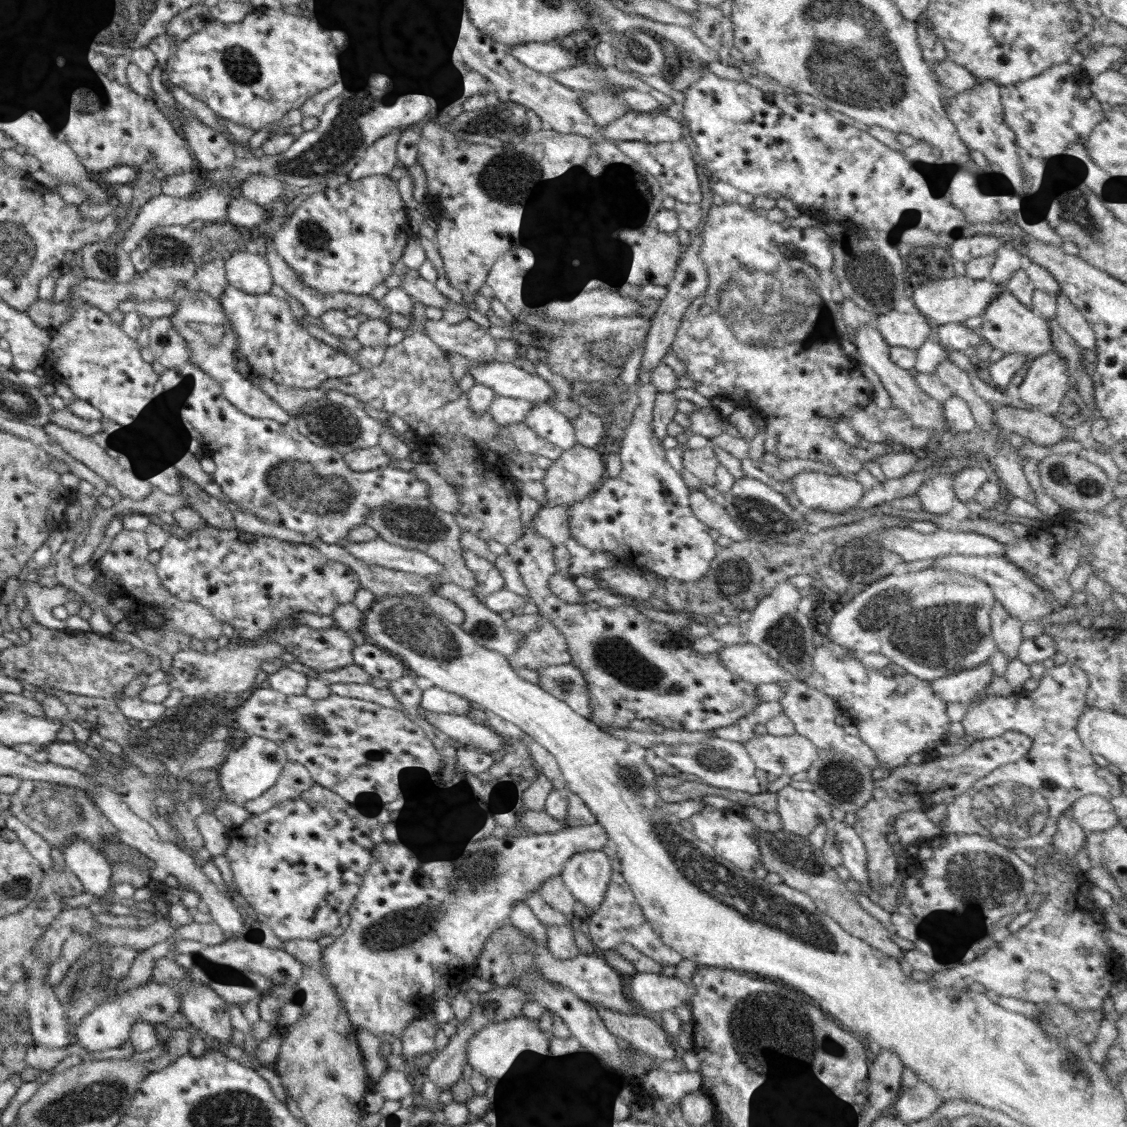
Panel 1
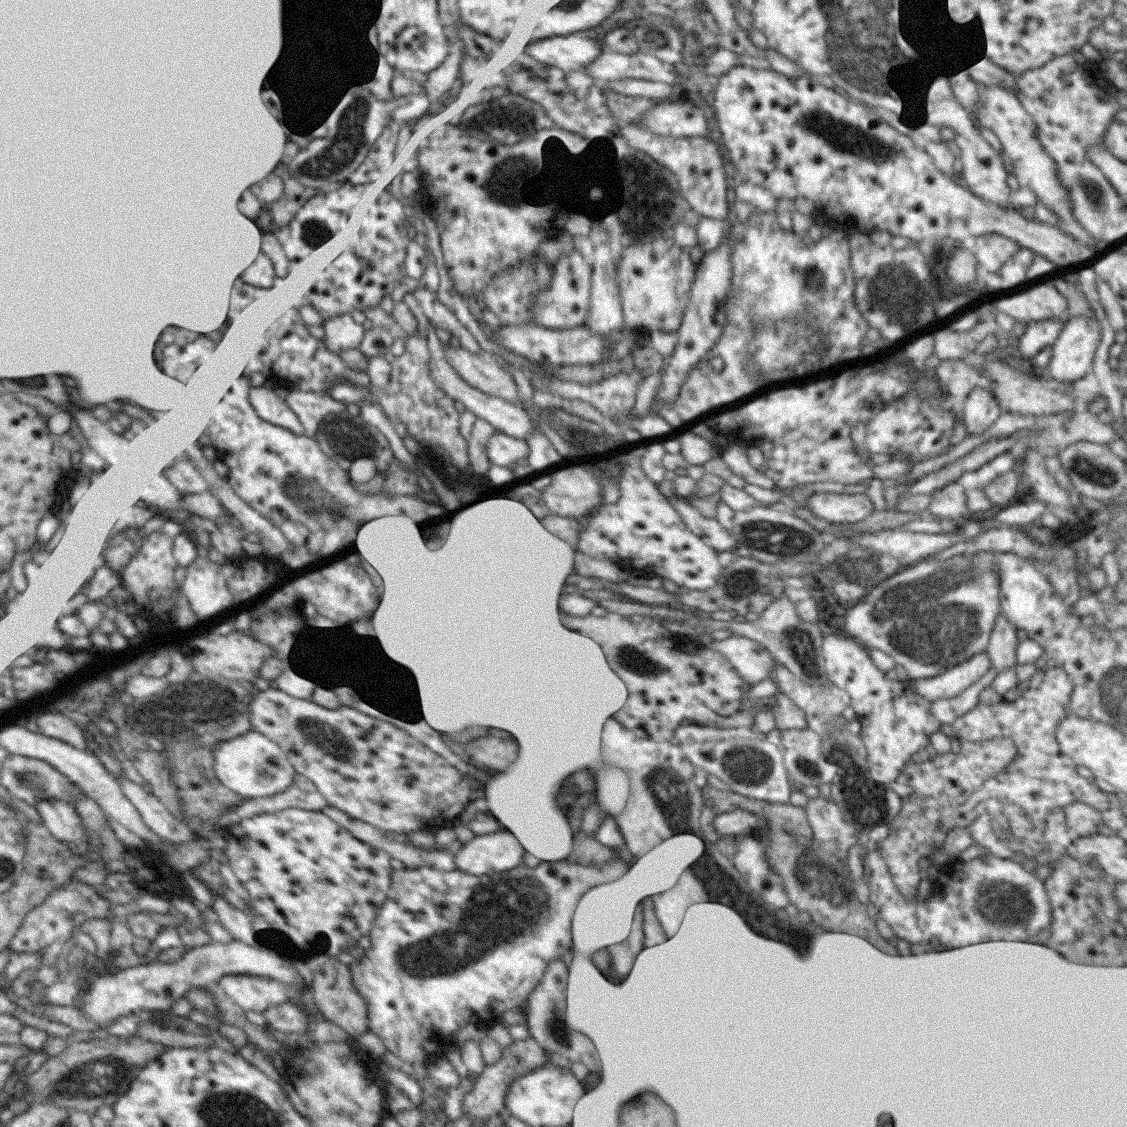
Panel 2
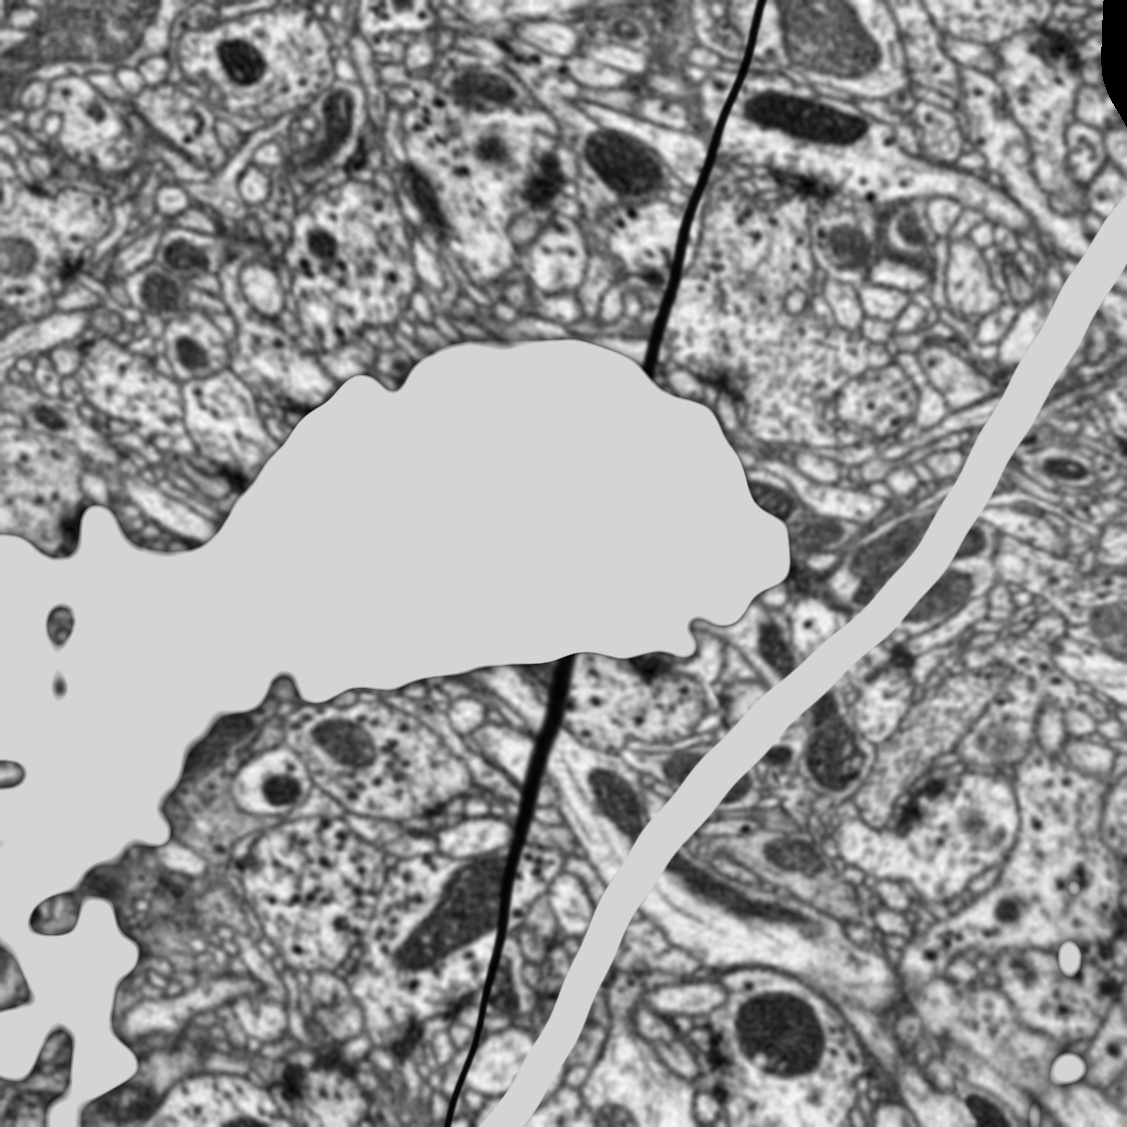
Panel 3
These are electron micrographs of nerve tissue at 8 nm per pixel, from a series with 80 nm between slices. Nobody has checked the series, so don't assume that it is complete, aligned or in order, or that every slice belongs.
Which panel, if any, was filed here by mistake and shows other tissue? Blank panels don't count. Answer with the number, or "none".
none

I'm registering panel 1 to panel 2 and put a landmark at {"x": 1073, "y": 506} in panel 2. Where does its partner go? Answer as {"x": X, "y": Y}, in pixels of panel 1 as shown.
{"x": 1058, "y": 513}

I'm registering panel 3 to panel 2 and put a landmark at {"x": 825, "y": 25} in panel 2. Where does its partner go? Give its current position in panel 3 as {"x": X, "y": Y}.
{"x": 784, "y": 15}

